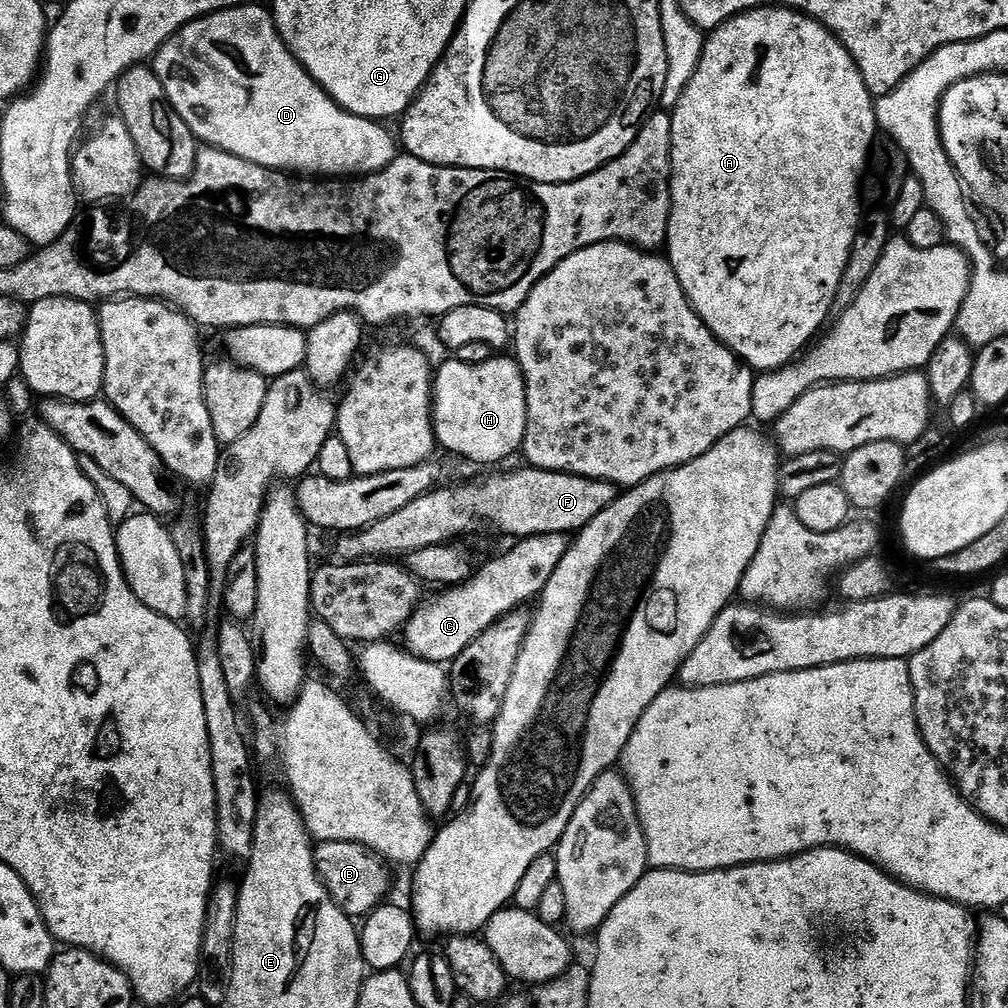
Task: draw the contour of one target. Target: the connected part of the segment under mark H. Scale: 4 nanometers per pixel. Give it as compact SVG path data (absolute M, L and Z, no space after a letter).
M500 354L497 355L495 358L491 360L487 360L486 362L482 362L481 364L467 364L466 362L462 362L461 360L455 359L455 358L449 358L448 361L445 362L444 365L441 366L441 368L437 367L434 372L434 383L432 386L432 432L436 436L436 442L437 445L442 449L445 448L448 452L453 452L456 456L465 456L468 460L473 460L476 464L496 464L492 466L500 466L503 464L500 464L503 462L503 460L508 460L511 458L512 455L519 453L521 449L523 449L524 446L524 435L526 434L526 422L528 421L528 407L526 406L526 386L524 385L524 372L521 370L519 364L516 363L515 359L511 355L504 356L508 354Z

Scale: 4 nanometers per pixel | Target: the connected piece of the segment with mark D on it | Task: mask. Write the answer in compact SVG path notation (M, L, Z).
M241 3L238 8L224 8L220 12L212 12L208 16L200 16L190 21L184 28L179 28L173 36L160 47L154 57L154 71L165 88L167 102L171 111L176 112L186 126L190 128L201 145L217 148L223 152L234 154L246 162L254 162L263 168L275 168L278 172L289 174L303 174L308 178L363 178L373 172L381 172L386 165L395 160L398 155L398 140L395 135L387 132L383 123L367 120L356 116L353 112L346 112L315 80L308 71L294 59L292 52L276 33L276 21L267 7L259 8L256 4Z

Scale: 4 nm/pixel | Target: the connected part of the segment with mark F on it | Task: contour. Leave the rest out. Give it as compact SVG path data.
M523 466L517 472L500 472L504 470L496 470L493 476L488 476L485 480L472 480L469 484L456 484L453 488L444 488L445 486L437 486L431 492L422 494L422 498L414 498L414 502L409 502L407 506L402 506L402 510L390 514L390 518L382 518L378 522L374 522L369 528L361 528L358 532L344 534L339 537L340 540L336 544L336 552L341 561L344 562L367 562L373 558L406 558L414 550L426 550L426 546L438 546L449 542L459 541L459 536L464 536L467 532L476 532L480 527L493 528L496 532L501 532L504 536L512 536L511 538L523 538L526 536L541 536L542 534L565 534L579 533L580 529L586 527L598 514L602 514L602 510L606 510L616 501L618 488L615 484L607 484L604 480L591 480L585 476L575 476L569 472L547 472L541 468L533 468L531 466Z

